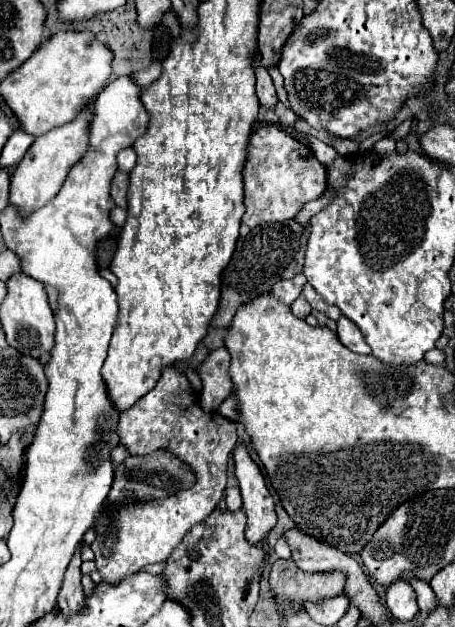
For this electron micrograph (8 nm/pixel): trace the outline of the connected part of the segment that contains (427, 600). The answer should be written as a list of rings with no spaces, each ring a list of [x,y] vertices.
[[[412,579],[410,585],[414,587],[414,591],[416,591],[416,595],[418,595],[418,607],[420,607],[422,611],[434,611],[434,609],[438,607],[438,599],[436,599],[436,595],[432,593],[432,587],[430,587],[426,581],[422,581],[422,579]]]

